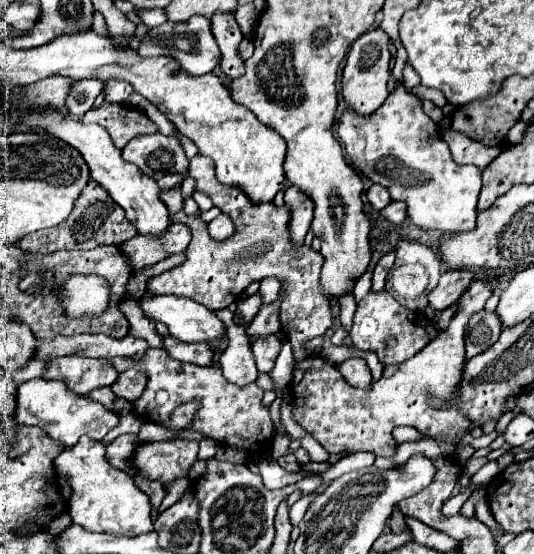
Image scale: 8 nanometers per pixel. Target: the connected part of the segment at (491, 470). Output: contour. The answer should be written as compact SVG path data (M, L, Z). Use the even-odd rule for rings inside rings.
M489 461L472 476L470 485L490 483L498 473L500 470L497 461Z

